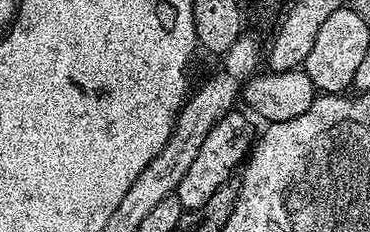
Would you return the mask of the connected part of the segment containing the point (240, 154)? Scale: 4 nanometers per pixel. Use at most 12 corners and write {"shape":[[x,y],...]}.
{"shape":[[222,116],[174,195],[202,208],[241,169],[254,145],[253,119]]}

